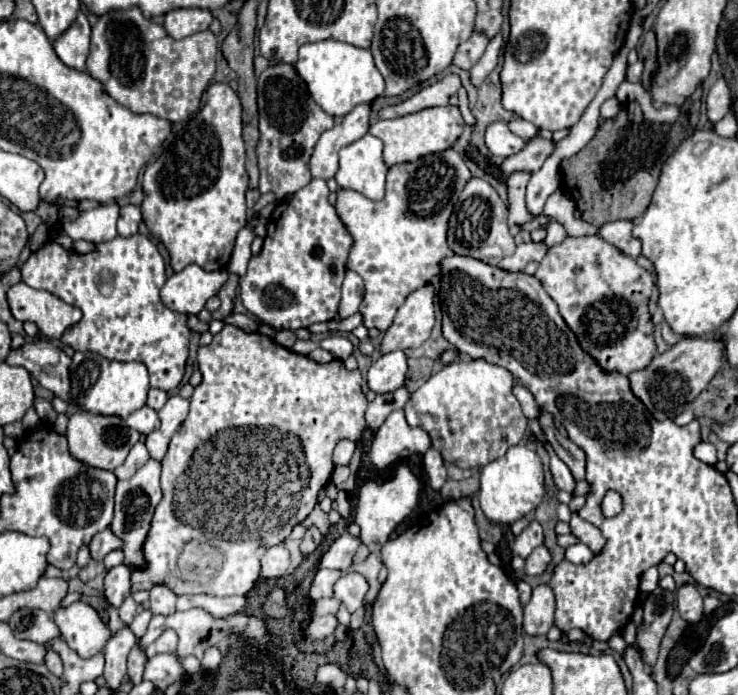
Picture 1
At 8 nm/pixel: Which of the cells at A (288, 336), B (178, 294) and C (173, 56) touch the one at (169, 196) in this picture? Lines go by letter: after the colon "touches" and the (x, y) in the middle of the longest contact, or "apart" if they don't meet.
A: apart
B: touches (200, 267)
C: touches (201, 104)

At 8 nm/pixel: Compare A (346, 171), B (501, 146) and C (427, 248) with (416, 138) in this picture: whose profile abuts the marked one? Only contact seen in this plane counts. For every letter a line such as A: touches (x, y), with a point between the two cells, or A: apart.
A: touches (382, 147)
B: apart
C: touches (421, 157)

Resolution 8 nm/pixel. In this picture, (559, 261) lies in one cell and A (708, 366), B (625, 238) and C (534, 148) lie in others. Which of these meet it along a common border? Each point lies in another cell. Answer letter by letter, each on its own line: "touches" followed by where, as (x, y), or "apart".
A: touches (644, 366)
B: touches (615, 247)
C: apart

